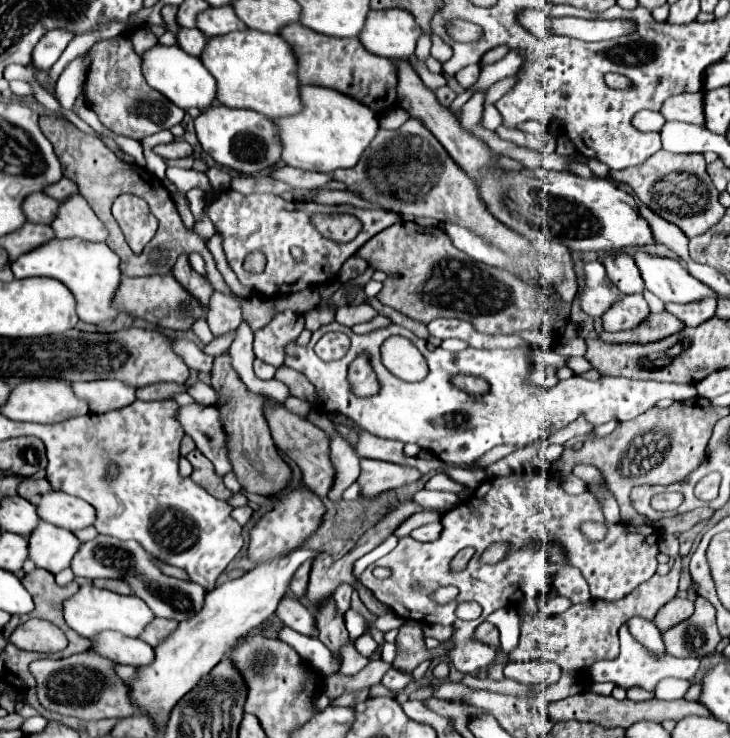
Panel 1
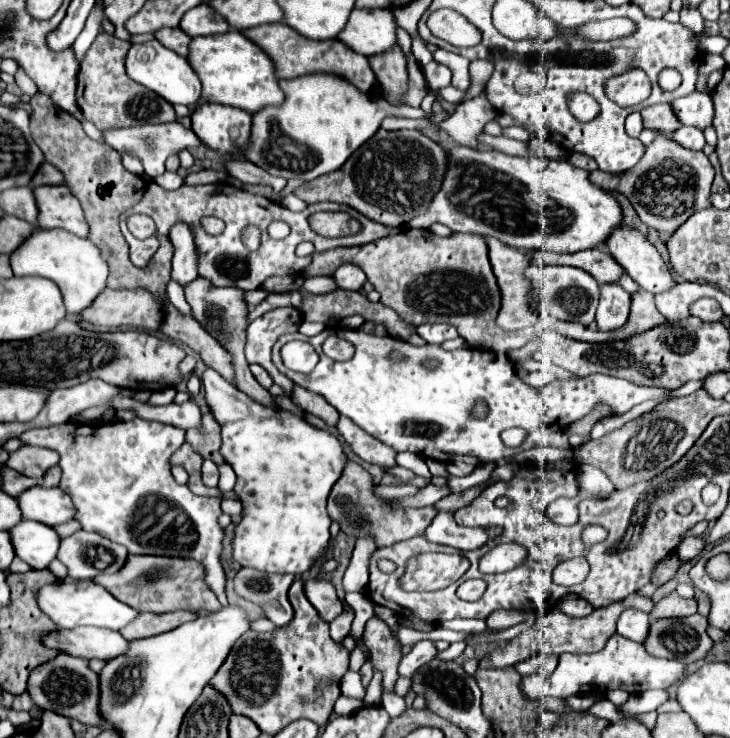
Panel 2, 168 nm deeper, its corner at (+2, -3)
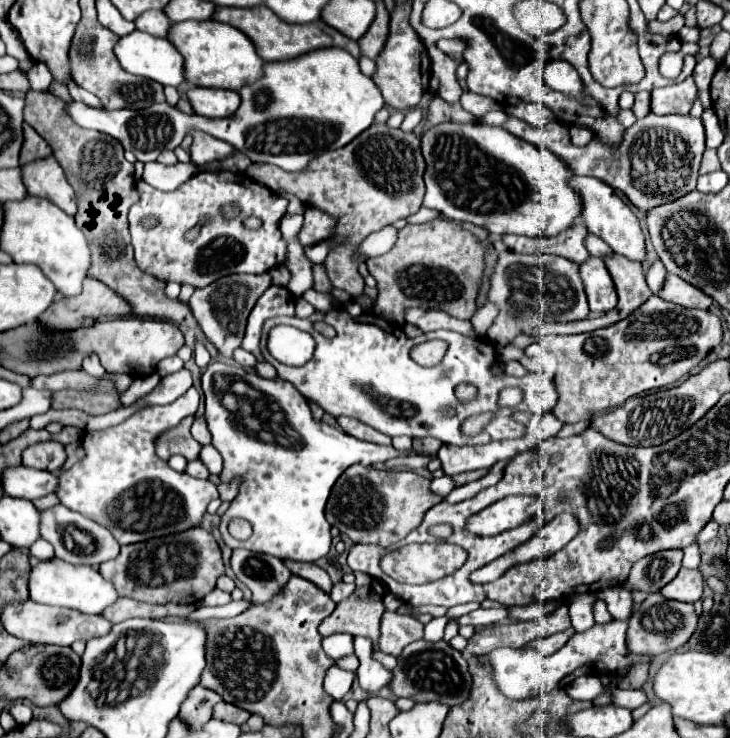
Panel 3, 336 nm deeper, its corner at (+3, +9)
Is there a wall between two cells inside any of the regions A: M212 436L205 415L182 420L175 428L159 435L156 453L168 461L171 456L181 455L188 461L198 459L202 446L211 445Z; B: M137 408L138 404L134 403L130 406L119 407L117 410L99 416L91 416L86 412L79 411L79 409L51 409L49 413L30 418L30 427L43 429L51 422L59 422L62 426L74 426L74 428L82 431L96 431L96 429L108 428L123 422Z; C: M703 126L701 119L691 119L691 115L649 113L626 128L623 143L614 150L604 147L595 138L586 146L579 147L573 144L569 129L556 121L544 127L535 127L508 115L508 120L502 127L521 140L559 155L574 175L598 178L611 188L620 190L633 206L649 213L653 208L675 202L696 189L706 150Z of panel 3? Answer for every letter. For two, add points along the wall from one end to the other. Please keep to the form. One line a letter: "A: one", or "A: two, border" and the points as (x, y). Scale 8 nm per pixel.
A: two, border (194, 418), (189, 430), (202, 445)
B: one
C: one

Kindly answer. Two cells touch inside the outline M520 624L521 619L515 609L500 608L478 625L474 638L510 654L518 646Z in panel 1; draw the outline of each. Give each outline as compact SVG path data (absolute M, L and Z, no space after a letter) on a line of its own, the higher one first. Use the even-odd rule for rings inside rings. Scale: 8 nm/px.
M497 609L485 619L493 623L499 632L499 650L510 654L519 642L519 631L521 619L515 609Z
M483 621L476 628L474 638L479 642L486 643L488 645L500 646L499 643L499 632L493 623L489 621Z

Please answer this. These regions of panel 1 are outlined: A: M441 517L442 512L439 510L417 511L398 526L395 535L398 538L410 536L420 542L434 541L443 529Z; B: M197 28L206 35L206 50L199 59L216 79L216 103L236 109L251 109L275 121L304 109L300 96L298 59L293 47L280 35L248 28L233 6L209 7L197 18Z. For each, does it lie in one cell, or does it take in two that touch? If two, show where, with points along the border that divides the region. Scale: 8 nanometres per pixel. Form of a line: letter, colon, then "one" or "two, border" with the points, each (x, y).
A: two, border (440, 522), (434, 521), (418, 526), (409, 535)
B: two, border (248, 28), (228, 33), (208, 38)

